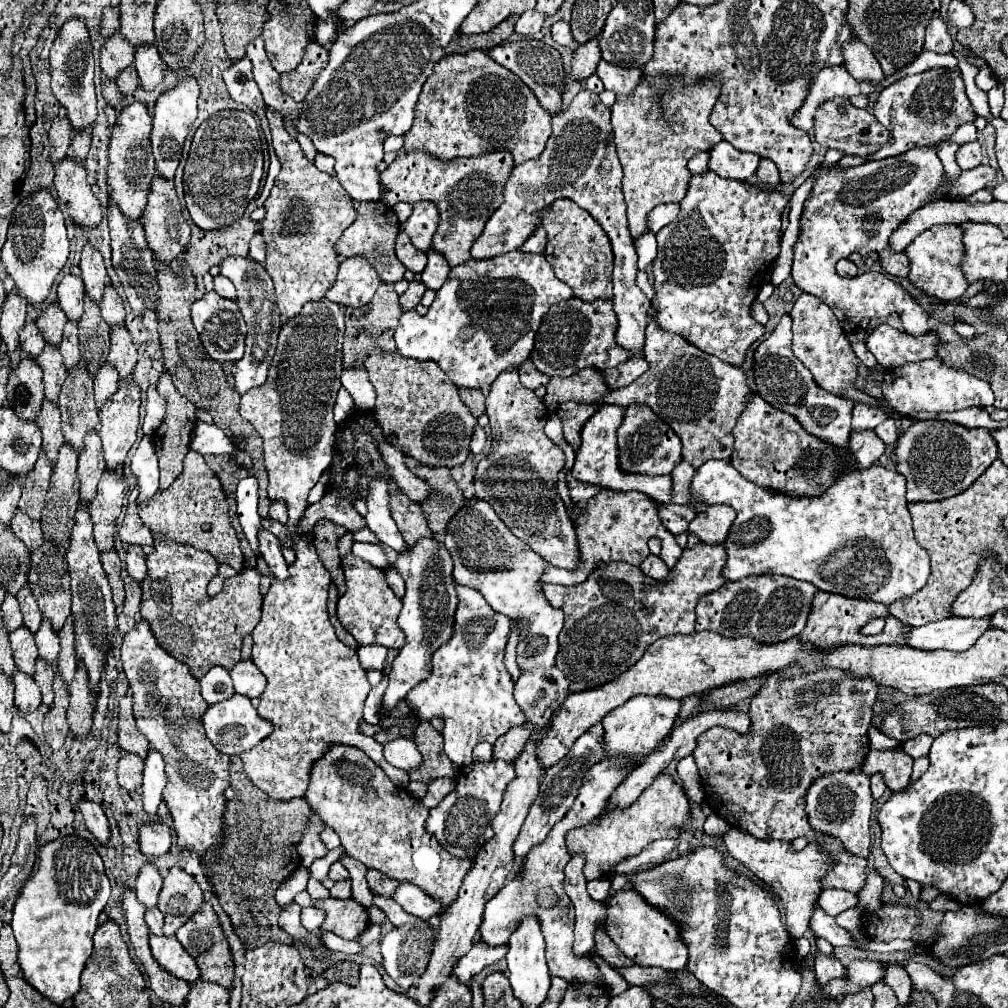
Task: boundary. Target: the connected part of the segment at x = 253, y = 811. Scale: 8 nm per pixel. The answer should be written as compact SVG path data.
M239 756L231 758L229 774L235 796L225 806L225 840L215 852L219 858L209 866L207 880L247 950L267 942L293 944L293 938L277 926L281 906L275 902L275 890L301 866L297 844L311 808L303 798L279 802L257 790L247 778Z

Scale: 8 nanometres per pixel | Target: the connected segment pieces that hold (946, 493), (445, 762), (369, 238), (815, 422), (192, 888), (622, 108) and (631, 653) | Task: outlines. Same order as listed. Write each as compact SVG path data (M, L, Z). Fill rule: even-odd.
M941 418L921 420L901 432L895 446L897 472L907 480L907 502L945 500L967 490L997 460L997 444L985 428L965 428Z
M421 722L415 730L415 744L421 752L421 768L409 772L411 780L433 782L437 778L453 778L459 772L459 766L453 764L443 752L443 736L431 726L431 722Z
M355 202L355 210L357 210L355 222L345 230L341 240L337 240L337 254L345 258L351 256L367 258L385 284L395 284L403 280L405 266L395 256L395 238L399 234L399 220L393 208L381 202Z
M785 314L775 328L775 332L759 344L755 352L755 384L759 394L773 404L775 408L789 412L797 418L797 422L809 434L823 438L825 442L833 444L837 450L849 448L849 434L851 434L851 410L853 402L847 398L839 398L821 386L815 384L811 372L793 356L791 352L791 318Z
M173 866L163 880L157 904L157 908L165 916L163 934L173 936L177 928L181 928L191 918L191 914L195 914L201 908L201 902L203 890L195 882L195 878L179 866Z
M641 76L633 96L617 96L611 106L611 124L617 154L623 166L623 194L627 202L627 218L631 236L637 238L647 230L647 214L661 202L681 202L691 180L687 160L703 150L711 150L723 136L711 126L709 114L719 98L719 78L707 76L695 84L673 80L661 96L653 96L653 88Z
M695 544L693 548L685 548L683 556L677 564L691 564L689 572L681 576L683 572L673 572L671 582L659 584L655 580L649 580L639 568L625 564L625 562L609 562L597 566L589 578L583 584L577 586L557 586L547 584L545 586L545 598L553 608L559 608L565 612L565 626L559 636L559 654L557 654L557 668L563 670L563 674L569 678L571 686L569 692L581 692L595 686L601 686L605 682L615 680L619 674L629 670L643 654L645 650L663 636L673 634L693 634L695 632L695 606L701 596L721 588L725 584L721 572L725 568L725 544Z

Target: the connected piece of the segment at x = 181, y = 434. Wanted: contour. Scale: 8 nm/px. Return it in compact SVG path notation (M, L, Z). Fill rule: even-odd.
M165 372L159 378L157 392L163 394L167 400L167 418L161 424L161 428L155 432L155 448L157 448L157 456L159 456L159 470L161 470L159 490L167 490L173 484L173 480L183 472L183 458L189 452L189 436L191 436L191 430L193 430L193 424L197 422L197 418L195 418L195 406L177 392L177 388L171 382L169 372Z

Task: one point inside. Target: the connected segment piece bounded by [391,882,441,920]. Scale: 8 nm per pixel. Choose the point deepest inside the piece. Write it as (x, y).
(415, 901)

